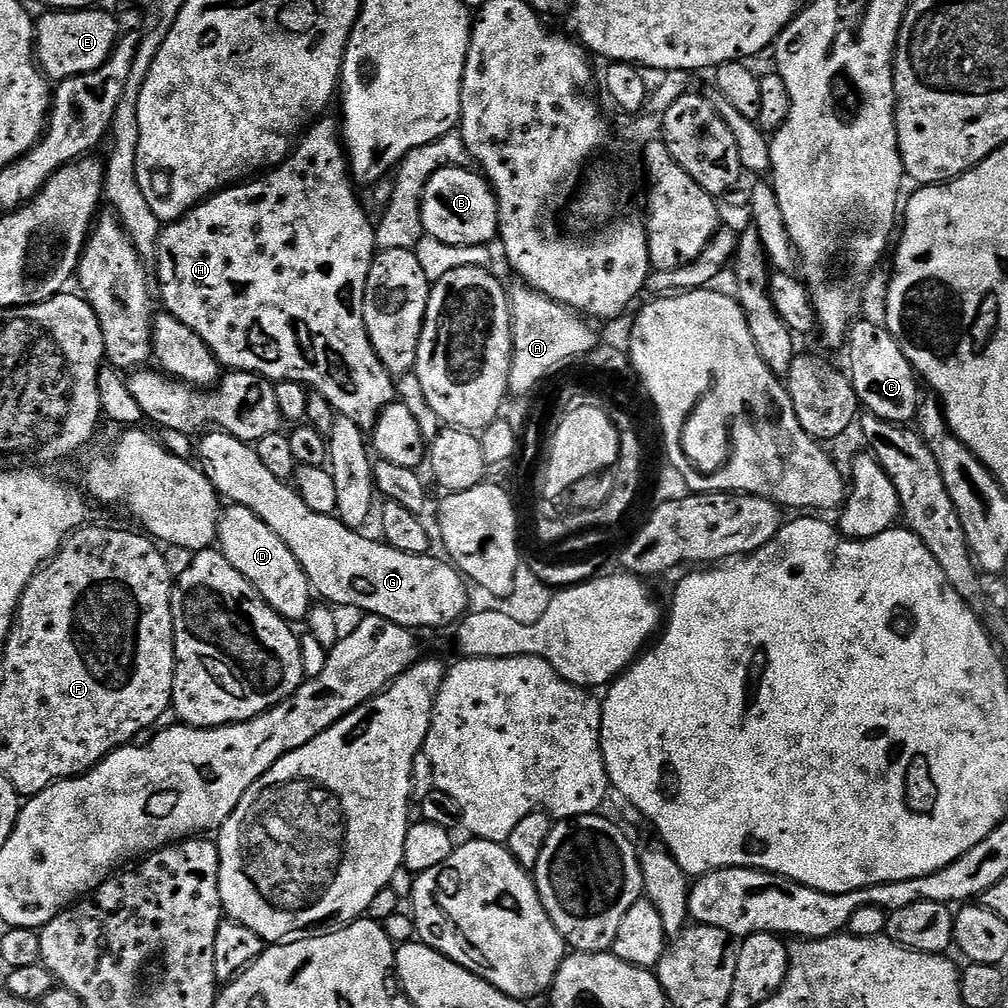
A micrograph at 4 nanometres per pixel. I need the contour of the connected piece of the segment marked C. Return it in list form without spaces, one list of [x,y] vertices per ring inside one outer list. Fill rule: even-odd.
[[[857,319],[846,337],[846,344],[849,344],[848,360],[852,363],[850,379],[860,399],[861,409],[867,415],[876,416],[886,423],[911,425],[922,403],[921,381],[906,354],[902,354],[902,346],[894,334],[890,334],[887,326],[864,319]]]

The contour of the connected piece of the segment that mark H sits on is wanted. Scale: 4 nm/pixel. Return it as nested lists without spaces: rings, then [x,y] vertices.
[[[321,118],[311,125],[300,137],[292,155],[284,163],[276,165],[259,178],[252,178],[247,182],[212,193],[207,200],[187,212],[180,220],[171,221],[160,233],[154,264],[157,274],[160,275],[160,296],[168,307],[165,308],[167,315],[178,318],[182,326],[190,326],[190,330],[194,330],[194,334],[198,334],[198,338],[206,342],[206,346],[215,354],[216,361],[221,366],[238,372],[252,372],[273,382],[292,381],[303,384],[313,392],[320,392],[336,414],[354,422],[368,434],[375,428],[382,410],[397,399],[398,388],[392,375],[382,366],[368,337],[364,321],[366,282],[370,278],[372,263],[375,262],[378,251],[376,224],[368,217],[367,210],[360,205],[360,200],[356,197],[358,188],[348,166],[346,149],[342,143],[341,125],[328,119]]]

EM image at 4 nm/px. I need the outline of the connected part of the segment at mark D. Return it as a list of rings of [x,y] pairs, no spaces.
[[[229,505],[223,509],[220,517],[219,551],[224,553],[226,562],[238,570],[262,594],[262,598],[275,610],[283,620],[289,622],[307,621],[314,605],[312,584],[306,578],[302,566],[298,566],[298,558],[290,554],[286,542],[245,507]]]

